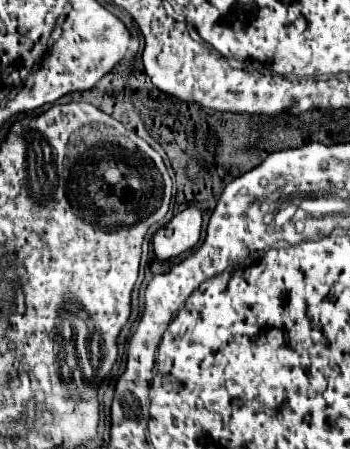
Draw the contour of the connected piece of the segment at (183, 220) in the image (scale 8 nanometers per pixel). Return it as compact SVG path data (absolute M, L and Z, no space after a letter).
M187 207L153 235L153 253L157 261L175 259L191 251L201 237L201 211Z

